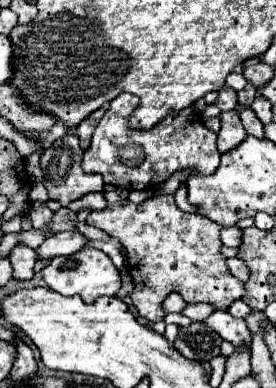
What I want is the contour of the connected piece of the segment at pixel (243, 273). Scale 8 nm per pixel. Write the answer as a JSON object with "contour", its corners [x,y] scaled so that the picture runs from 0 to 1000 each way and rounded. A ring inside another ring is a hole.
{"contour":[[[866,662],[822,668],[822,693],[830,693],[837,709],[851,709],[866,724],[895,724],[895,714],[902,714],[902,698],[895,698],[888,678],[880,678]]]}

